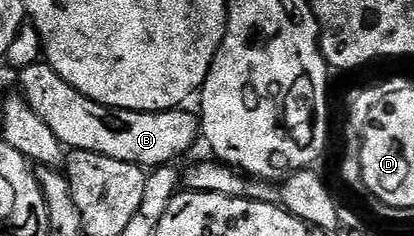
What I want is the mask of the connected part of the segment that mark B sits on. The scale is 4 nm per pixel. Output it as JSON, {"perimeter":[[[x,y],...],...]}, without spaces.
{"perimeter":[[[48,63],[29,65],[21,70],[20,77],[21,96],[26,98],[36,115],[52,127],[52,135],[56,135],[67,150],[92,151],[143,167],[166,167],[177,157],[184,156],[194,144],[199,144],[199,118],[185,113],[185,108],[165,109],[159,113],[110,109],[76,91],[76,87],[60,79],[58,72]]]}

